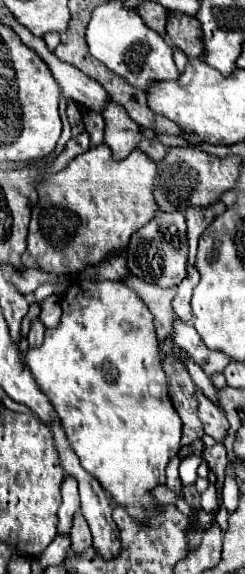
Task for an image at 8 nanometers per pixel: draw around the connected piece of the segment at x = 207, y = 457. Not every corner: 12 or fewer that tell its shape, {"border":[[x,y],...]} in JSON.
{"border":[[222,443],[206,449],[202,459],[210,465],[210,471],[216,475],[217,494],[225,480],[228,465],[226,447]]}

